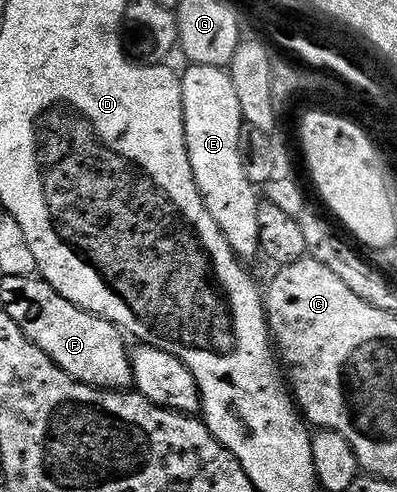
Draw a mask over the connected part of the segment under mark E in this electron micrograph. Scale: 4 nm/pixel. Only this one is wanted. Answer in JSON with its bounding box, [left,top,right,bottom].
[180,65,260,261]

